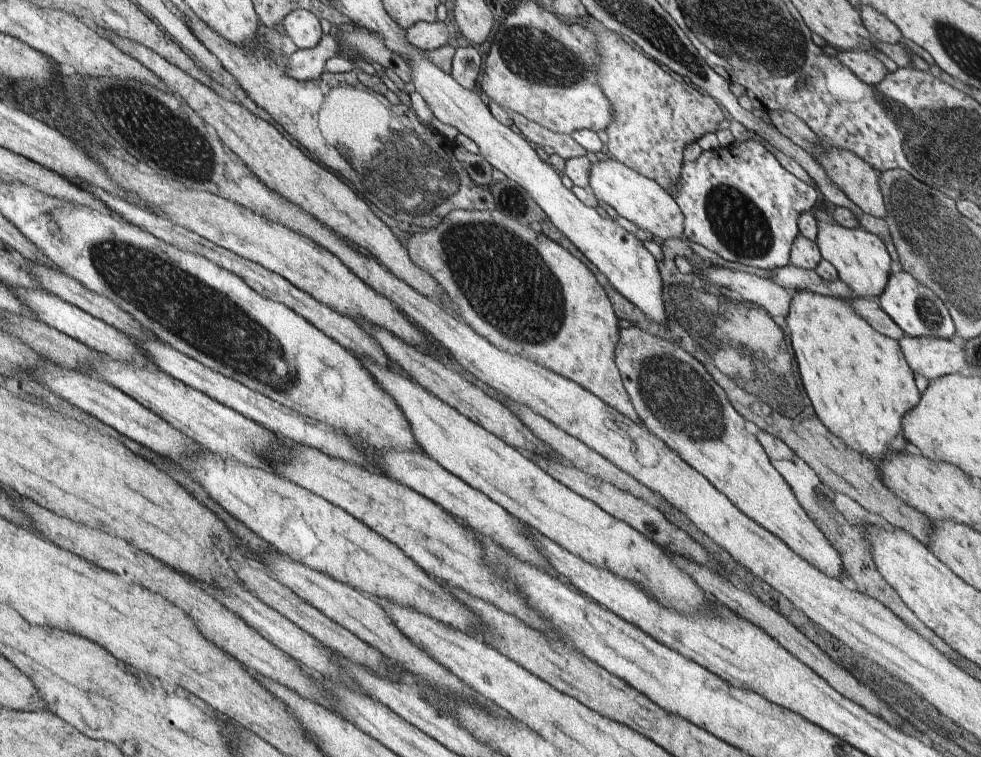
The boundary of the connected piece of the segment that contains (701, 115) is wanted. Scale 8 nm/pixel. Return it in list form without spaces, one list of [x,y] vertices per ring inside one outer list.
[[[586,16],[576,19],[574,22],[592,29],[597,38],[597,45],[601,48],[599,51],[601,62],[592,62],[590,68],[592,68],[592,72],[597,76],[597,81],[613,104],[613,119],[606,128],[608,143],[605,144],[605,152],[616,161],[635,169],[636,172],[659,181],[665,190],[674,194],[677,190],[680,171],[683,168],[682,150],[684,150],[684,146],[697,142],[705,134],[716,132],[718,124],[724,120],[722,107],[718,106],[710,96],[698,92],[696,87],[690,86],[690,83],[674,80],[668,72],[664,72],[658,66],[657,62],[654,62],[654,59],[646,58],[646,55],[642,54],[642,50],[638,48],[634,50],[634,45],[628,40],[625,40],[617,32],[607,29],[594,18]]]

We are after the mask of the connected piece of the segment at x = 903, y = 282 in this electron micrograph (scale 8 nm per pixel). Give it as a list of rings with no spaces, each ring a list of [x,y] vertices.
[[[904,269],[891,272],[884,290],[879,294],[879,305],[888,313],[888,316],[909,337],[940,337],[952,339],[955,335],[955,322],[945,302],[926,285],[918,282]]]

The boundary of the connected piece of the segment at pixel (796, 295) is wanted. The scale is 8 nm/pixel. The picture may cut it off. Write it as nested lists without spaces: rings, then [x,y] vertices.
[[[804,287],[794,289],[790,294],[789,311],[785,319],[798,363],[797,373],[821,423],[850,448],[868,456],[874,463],[887,457],[888,453],[910,448],[901,429],[901,418],[918,404],[921,394],[899,342],[878,332],[844,299],[821,295]]]

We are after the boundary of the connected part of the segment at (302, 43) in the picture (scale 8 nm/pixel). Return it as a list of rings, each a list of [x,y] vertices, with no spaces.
[[[296,9],[284,17],[281,22],[286,34],[299,49],[314,48],[322,38],[322,28],[318,18],[306,9]]]

